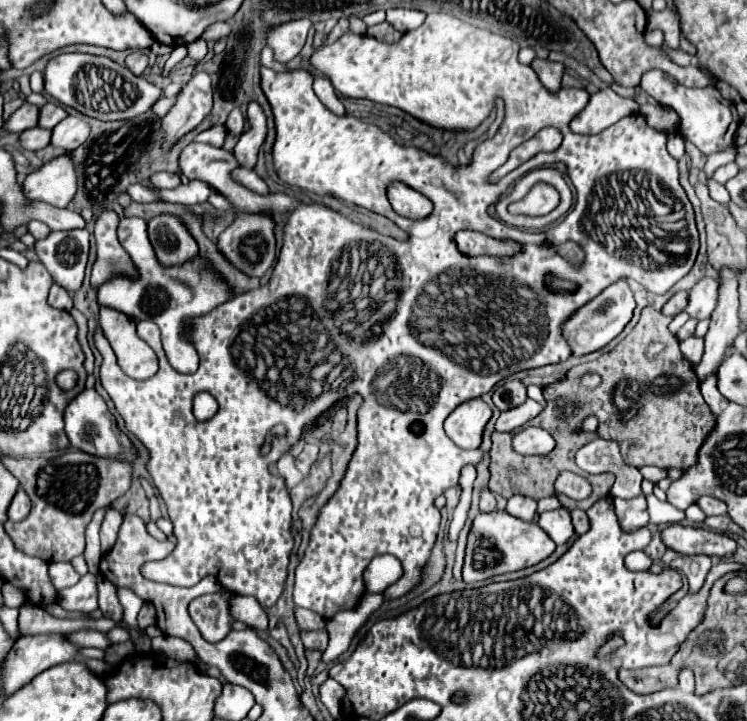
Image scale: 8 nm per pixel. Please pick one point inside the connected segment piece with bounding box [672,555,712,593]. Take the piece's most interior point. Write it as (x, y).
(695, 568)

